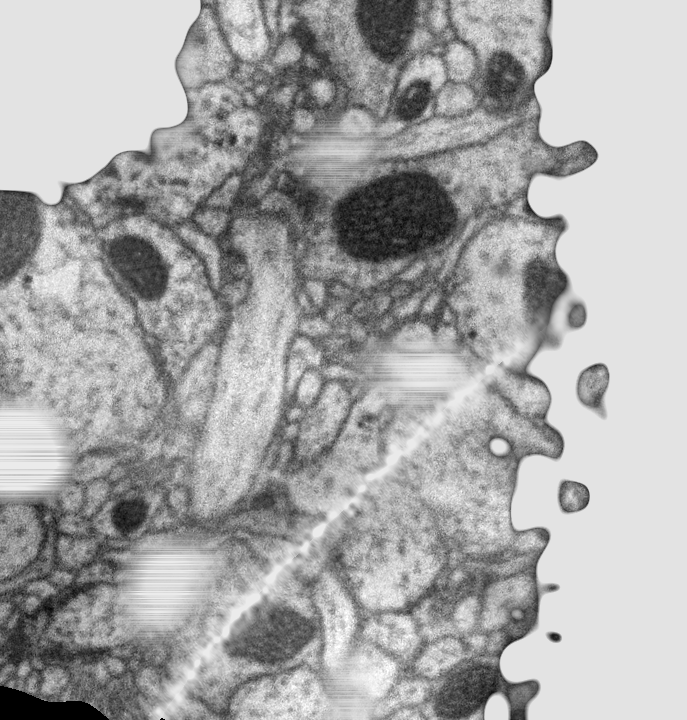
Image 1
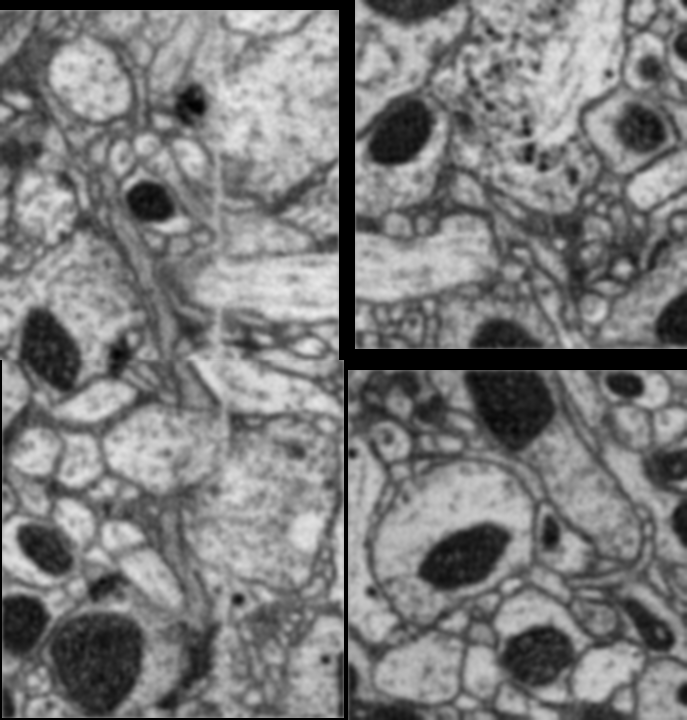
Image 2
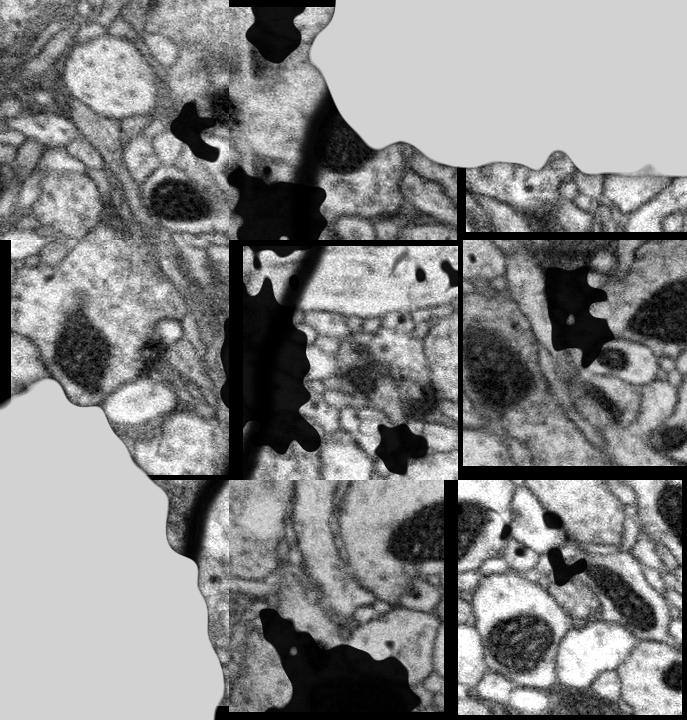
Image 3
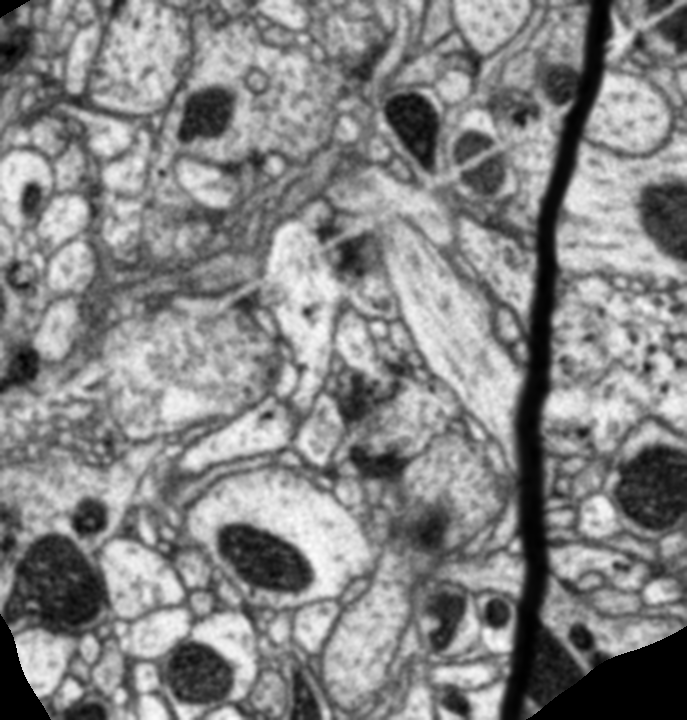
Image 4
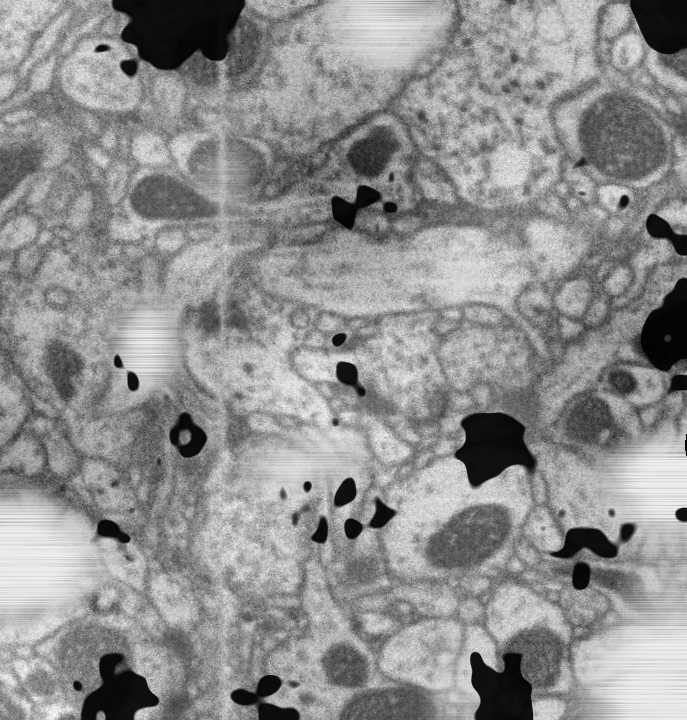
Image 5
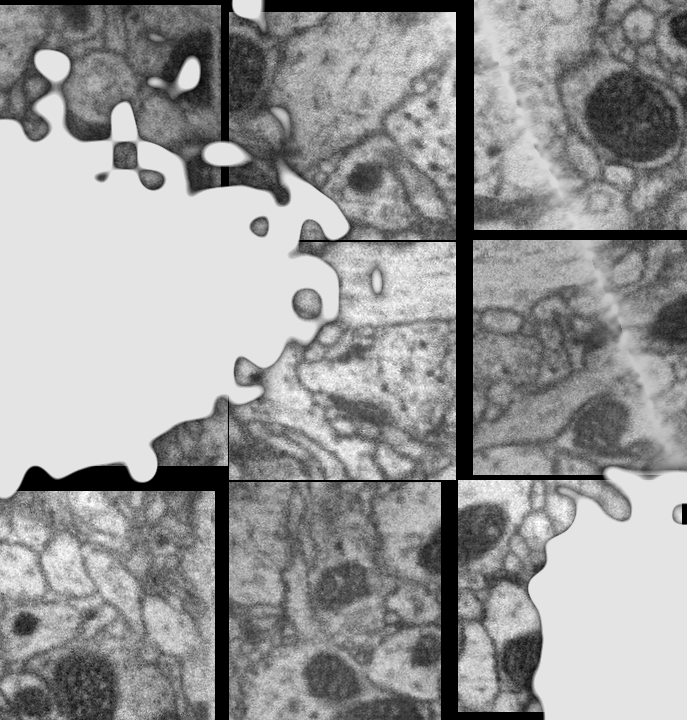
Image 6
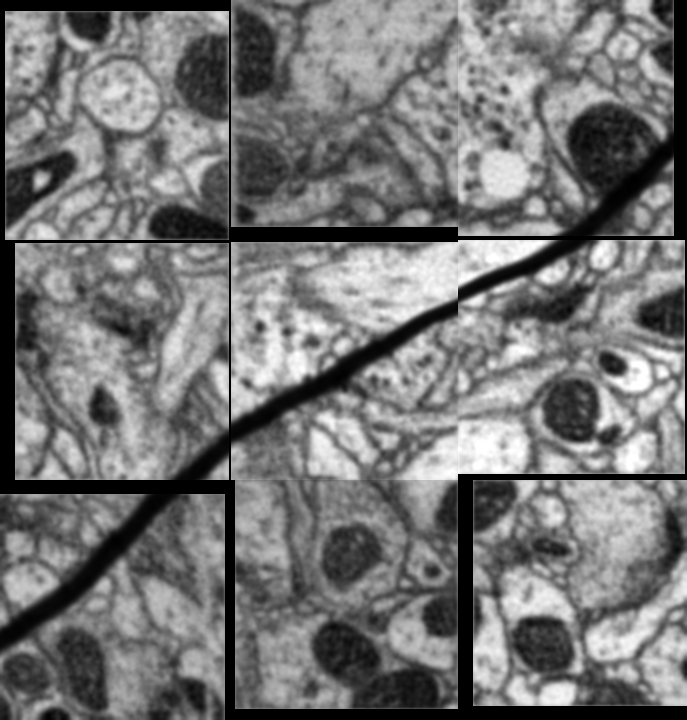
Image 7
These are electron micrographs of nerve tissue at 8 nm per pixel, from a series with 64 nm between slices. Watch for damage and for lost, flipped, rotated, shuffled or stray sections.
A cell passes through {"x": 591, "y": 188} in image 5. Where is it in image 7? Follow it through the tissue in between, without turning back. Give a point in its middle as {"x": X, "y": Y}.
{"x": 567, "y": 187}

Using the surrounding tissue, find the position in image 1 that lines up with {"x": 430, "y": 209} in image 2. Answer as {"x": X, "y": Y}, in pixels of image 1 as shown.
{"x": 219, "y": 260}

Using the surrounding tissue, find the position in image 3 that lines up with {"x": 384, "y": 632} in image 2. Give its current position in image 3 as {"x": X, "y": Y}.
{"x": 353, "y": 611}

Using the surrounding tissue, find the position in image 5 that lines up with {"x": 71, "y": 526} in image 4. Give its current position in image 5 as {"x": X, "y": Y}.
{"x": 343, "y": 685}

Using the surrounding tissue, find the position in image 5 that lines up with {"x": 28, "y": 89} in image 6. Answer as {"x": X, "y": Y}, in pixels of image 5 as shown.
{"x": 34, "y": 75}

